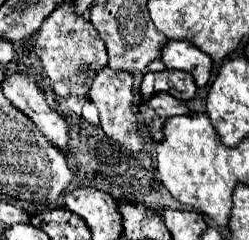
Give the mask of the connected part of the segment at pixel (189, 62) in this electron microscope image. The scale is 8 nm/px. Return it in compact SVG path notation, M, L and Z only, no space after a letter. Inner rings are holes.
M169 40L161 48L161 60L163 60L165 68L185 70L185 72L193 74L197 86L207 84L207 80L211 76L211 68L213 68L211 58L185 40Z

